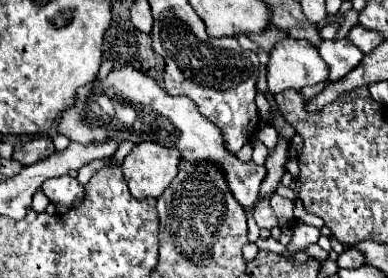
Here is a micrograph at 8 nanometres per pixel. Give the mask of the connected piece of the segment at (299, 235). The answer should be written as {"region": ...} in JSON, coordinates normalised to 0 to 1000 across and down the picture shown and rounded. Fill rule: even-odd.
{"region":[[[760,795],[760,809],[755,809],[755,853],[750,853],[745,881],[740,881],[740,903],[750,917],[776,910],[776,903],[786,903],[786,888],[817,874],[817,860],[822,860],[822,824],[796,817],[781,795]]]}

